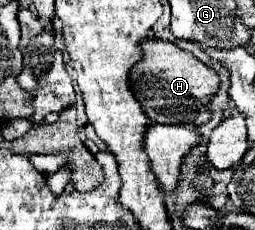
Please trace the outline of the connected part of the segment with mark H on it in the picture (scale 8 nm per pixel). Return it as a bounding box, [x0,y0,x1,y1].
[131,39,219,125]

